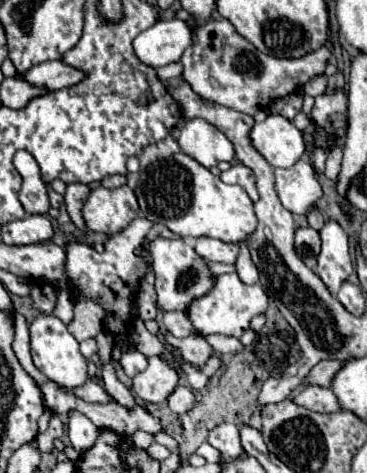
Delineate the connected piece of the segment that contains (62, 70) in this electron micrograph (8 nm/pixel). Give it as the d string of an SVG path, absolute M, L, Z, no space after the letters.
M47 61L43 65L35 65L35 69L29 69L27 73L17 73L17 77L41 89L63 89L79 83L83 73L61 61Z

